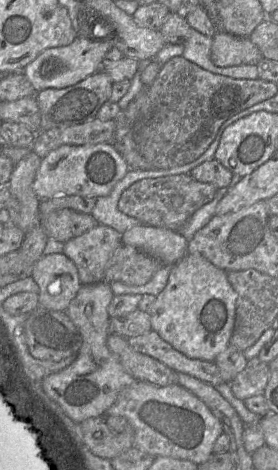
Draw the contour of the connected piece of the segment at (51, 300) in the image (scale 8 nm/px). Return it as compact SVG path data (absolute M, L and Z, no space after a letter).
M63 253L43 255L34 264L31 278L38 285L39 306L54 311L66 311L82 285L75 264Z

